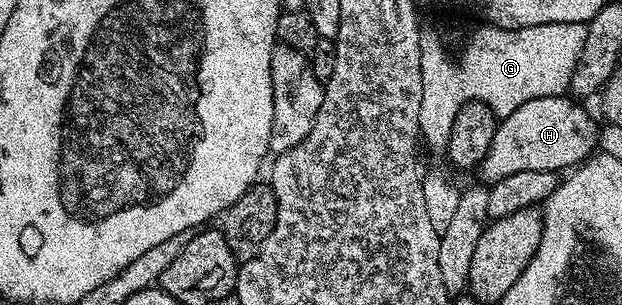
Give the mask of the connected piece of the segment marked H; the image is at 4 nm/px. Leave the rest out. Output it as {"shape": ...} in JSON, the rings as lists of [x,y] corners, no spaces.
{"shape":[[[568,95],[530,99],[530,103],[522,103],[518,111],[497,124],[492,146],[480,162],[478,173],[485,177],[485,182],[491,183],[518,171],[556,173],[560,169],[571,170],[587,161],[598,149],[598,121],[580,105],[583,104]]]}

